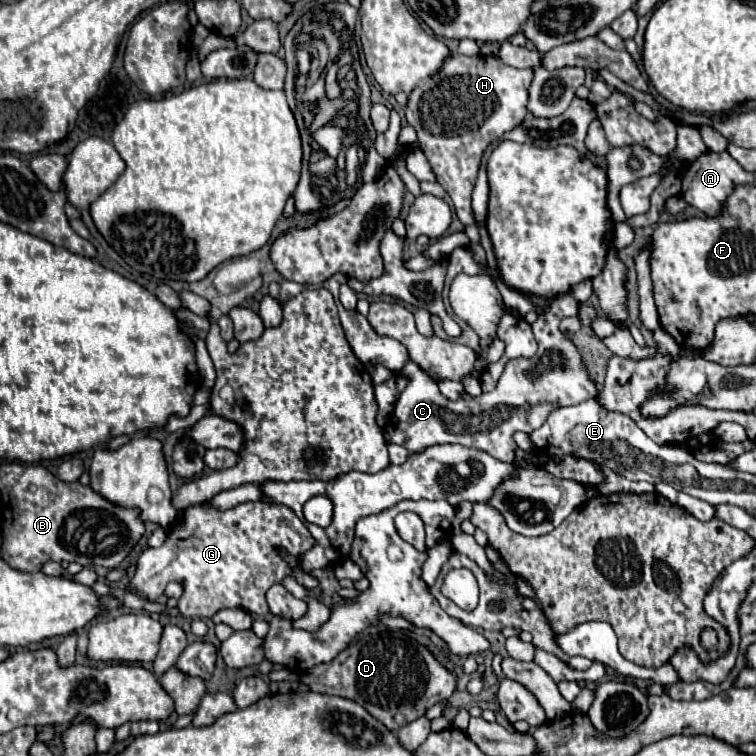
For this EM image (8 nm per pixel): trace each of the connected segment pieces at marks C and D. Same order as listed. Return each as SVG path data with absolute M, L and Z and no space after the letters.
M566 293L558 295L552 301L552 305L548 307L548 311L540 313L538 319L532 323L532 333L534 333L534 337L538 341L538 353L532 359L512 359L512 361L508 361L506 369L504 369L504 373L502 373L502 377L500 377L500 381L496 385L496 389L490 391L490 393L482 393L480 397L462 395L456 401L448 401L440 393L438 383L426 371L422 371L416 363L408 361L404 365L404 369L402 369L402 375L408 377L408 385L400 393L400 397L396 401L392 419L384 427L384 439L386 439L386 443L398 443L398 445L406 447L408 453L412 453L412 455L414 453L422 453L424 449L428 449L432 445L460 443L460 445L466 445L466 447L474 447L474 449L486 451L486 453L490 453L492 457L496 457L500 461L512 463L514 461L514 449L518 447L518 445L514 445L512 435L514 435L514 431L530 433L530 423L528 423L530 407L540 405L540 403L552 403L556 407L576 405L576 403L592 399L596 393L600 393L598 385L590 379L588 371L584 369L582 355L580 355L578 347L558 329L560 321L564 317L572 317L572 315L578 315L578 303L570 295L566 295Z
M392 631L362 633L334 661L320 663L302 675L316 693L338 695L362 705L374 719L384 723L392 733L402 725L422 717L432 705L446 701L456 689L456 677L446 671L432 653L422 645L410 645L408 639Z

